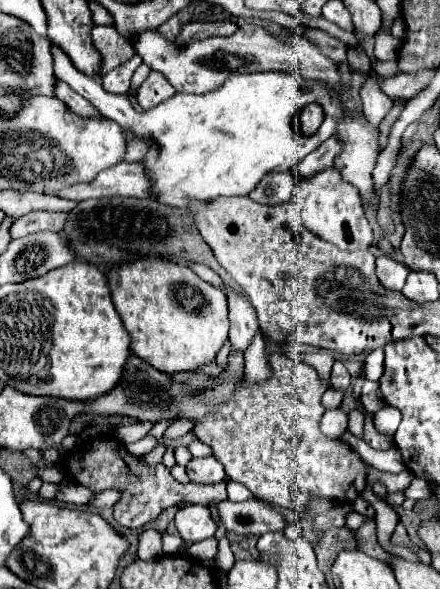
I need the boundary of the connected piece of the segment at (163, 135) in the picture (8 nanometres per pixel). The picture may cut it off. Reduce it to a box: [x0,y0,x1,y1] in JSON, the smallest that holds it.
[52,44,340,210]

